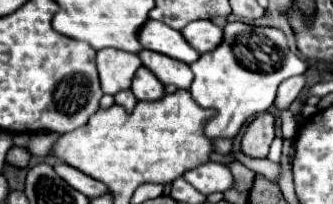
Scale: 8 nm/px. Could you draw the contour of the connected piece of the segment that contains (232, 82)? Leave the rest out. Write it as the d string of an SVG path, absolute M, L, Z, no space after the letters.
M233 21L227 23L223 31L223 43L215 51L201 55L191 65L195 75L191 85L193 99L199 103L199 107L217 111L217 115L205 123L205 137L209 139L237 137L247 121L265 113L273 105L281 81L293 75L303 75L309 69L307 61L289 51L287 39L279 29Z

